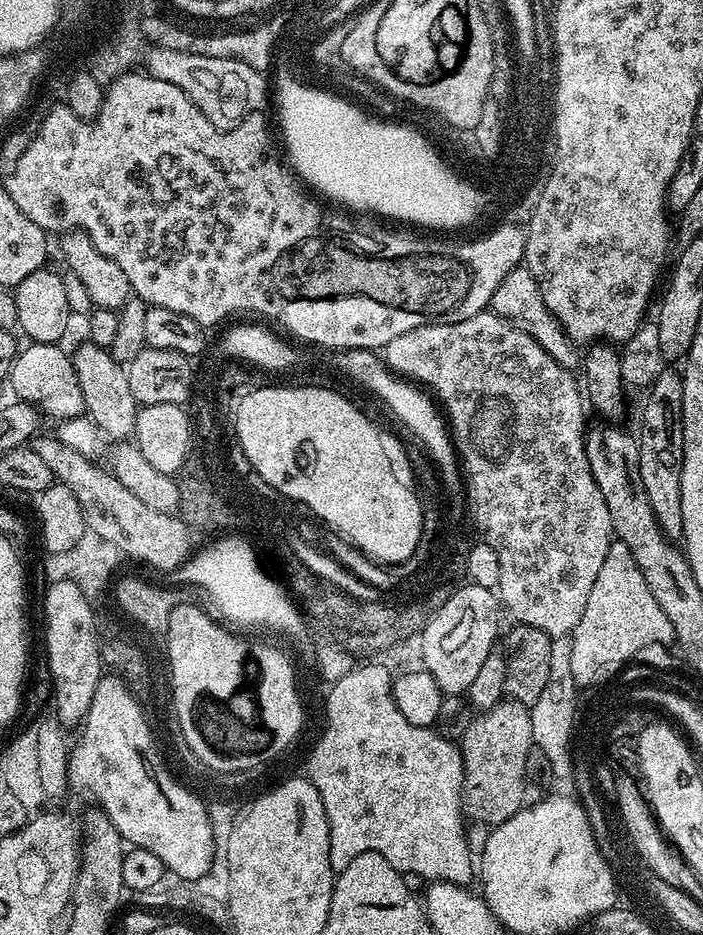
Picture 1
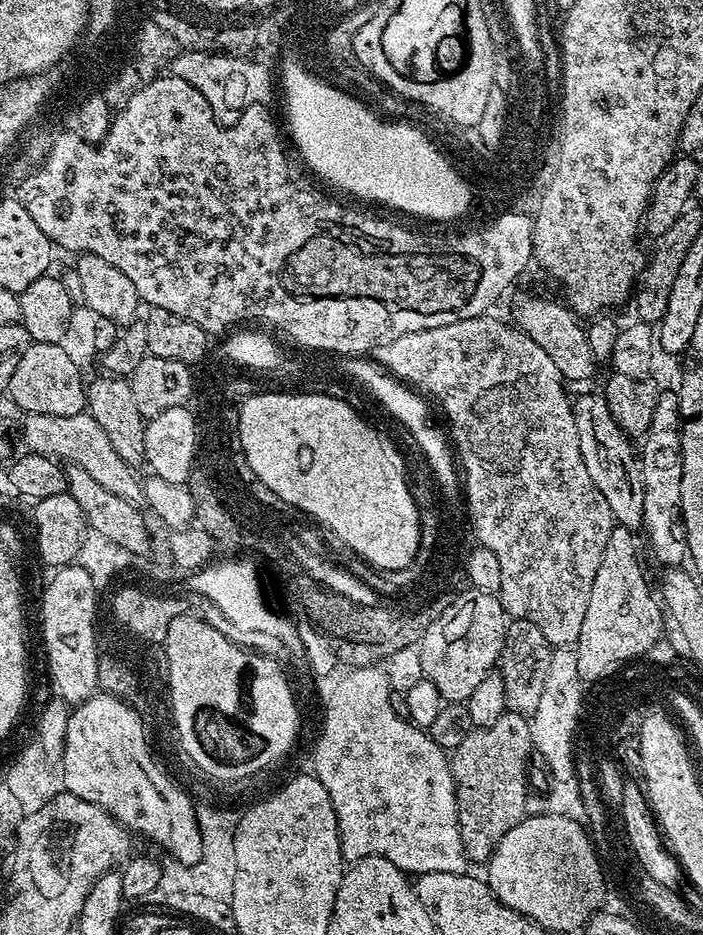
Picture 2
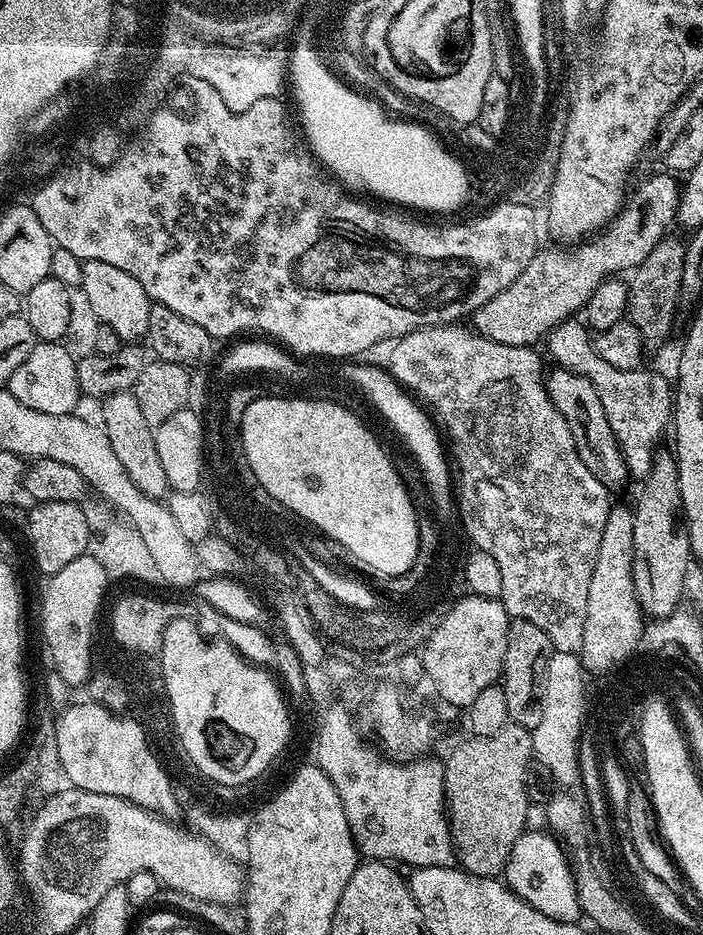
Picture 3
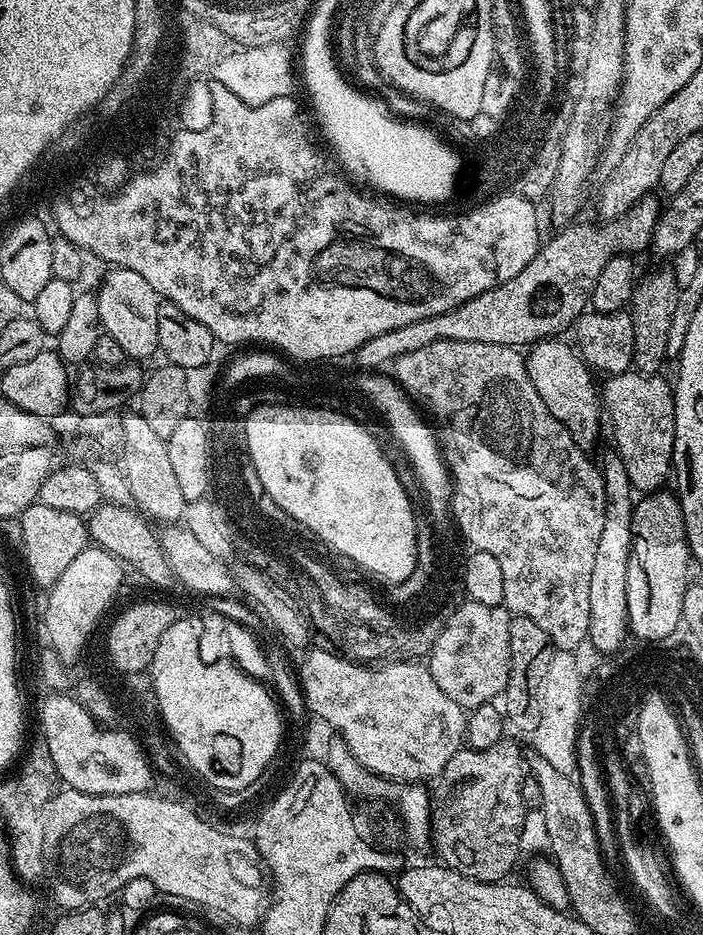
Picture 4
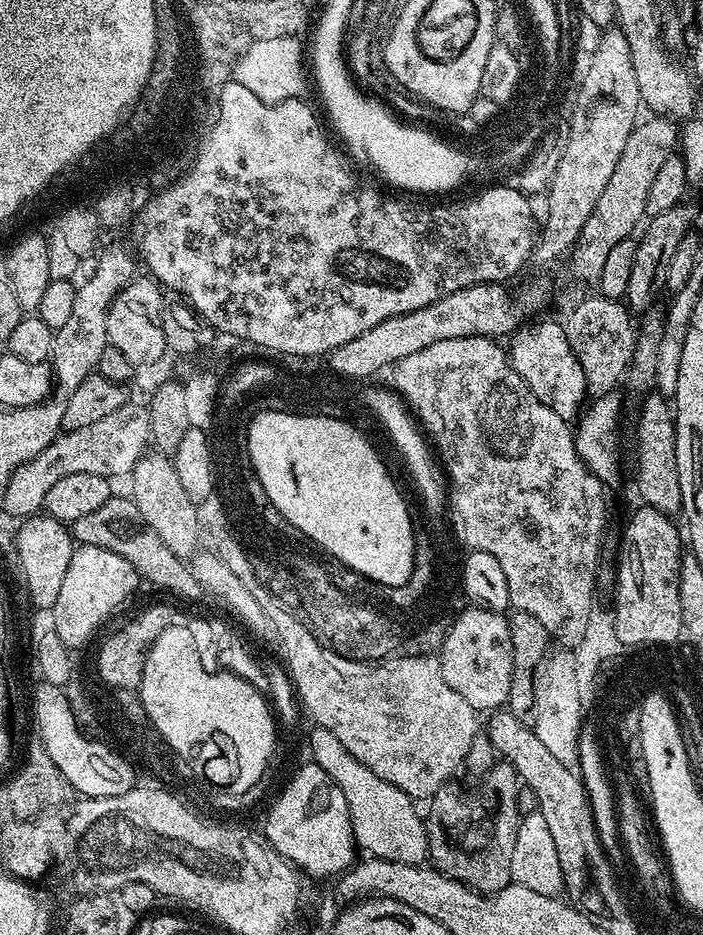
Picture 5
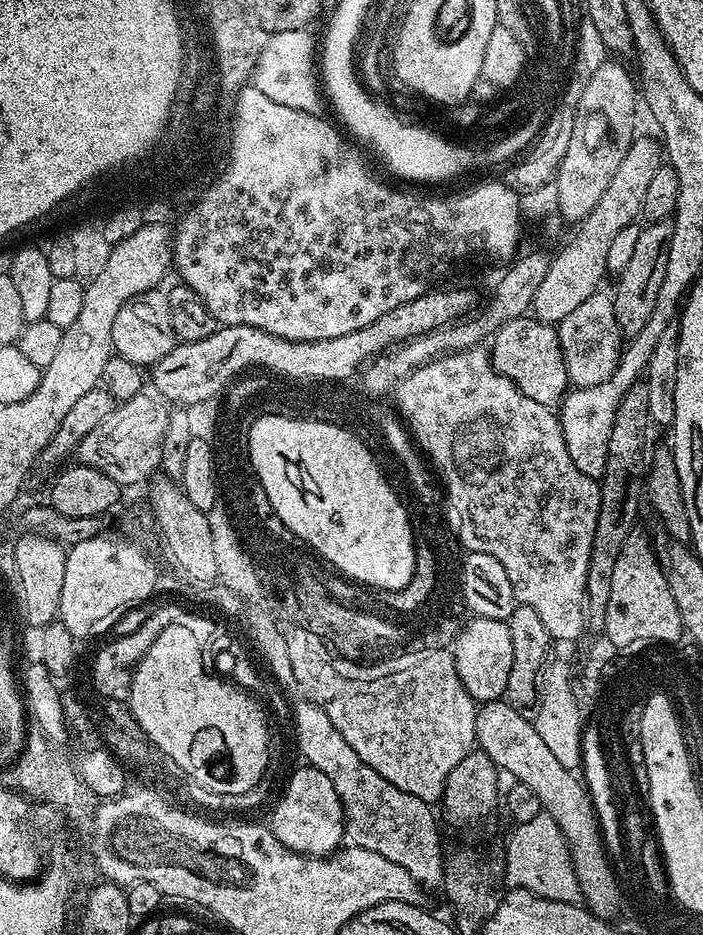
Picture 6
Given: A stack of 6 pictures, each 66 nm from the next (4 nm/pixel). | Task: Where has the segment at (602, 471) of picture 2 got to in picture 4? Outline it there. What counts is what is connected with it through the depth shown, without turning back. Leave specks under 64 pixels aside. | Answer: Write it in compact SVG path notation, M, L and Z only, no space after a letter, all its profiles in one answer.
M549 338L531 345L526 352L528 373L530 382L534 382L534 390L538 390L538 398L546 402L546 410L550 410L550 414L554 414L554 418L570 430L579 448L591 453L592 447L600 440L602 396L597 391L598 384L592 381L593 369L585 364L579 351L569 341L568 344L564 338Z

